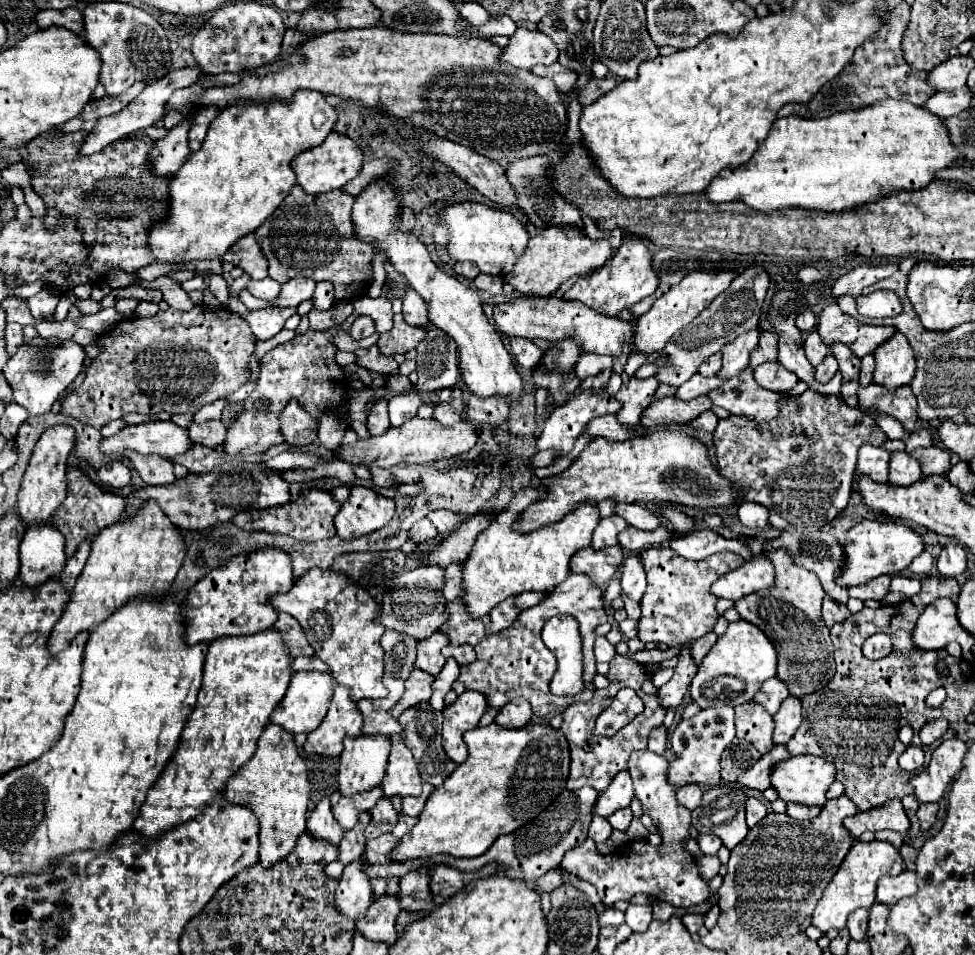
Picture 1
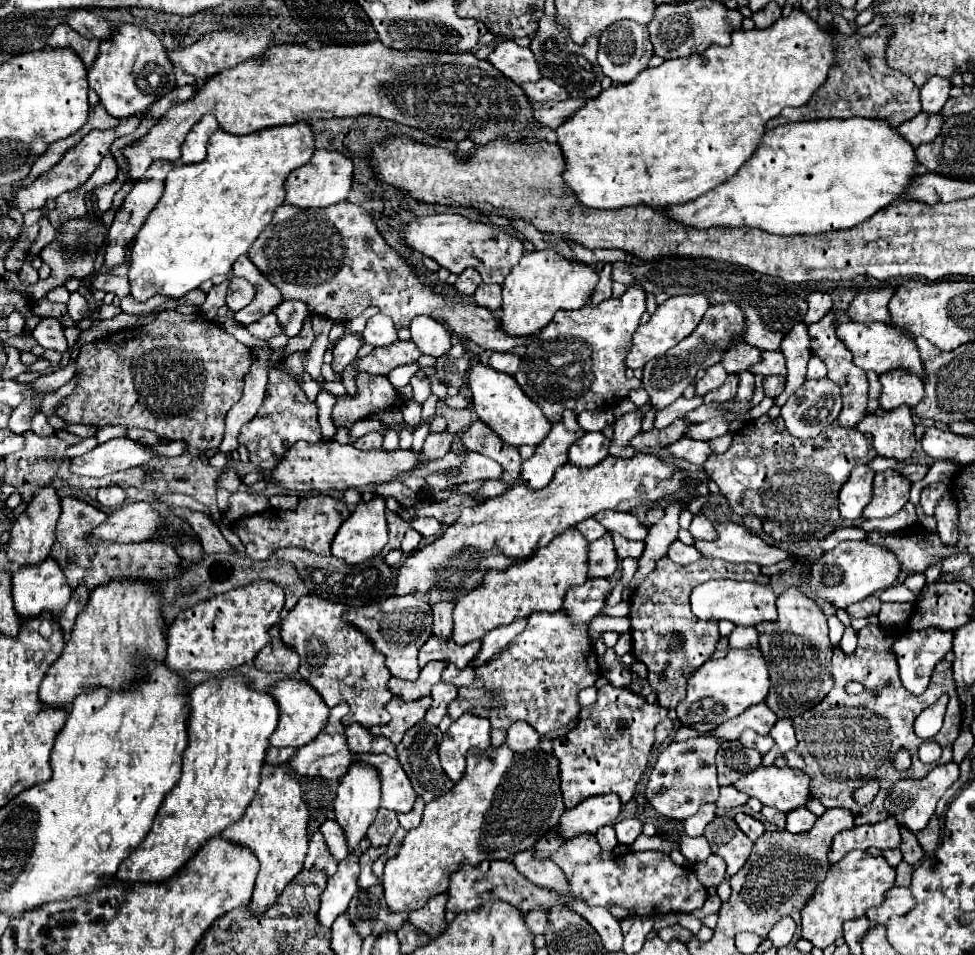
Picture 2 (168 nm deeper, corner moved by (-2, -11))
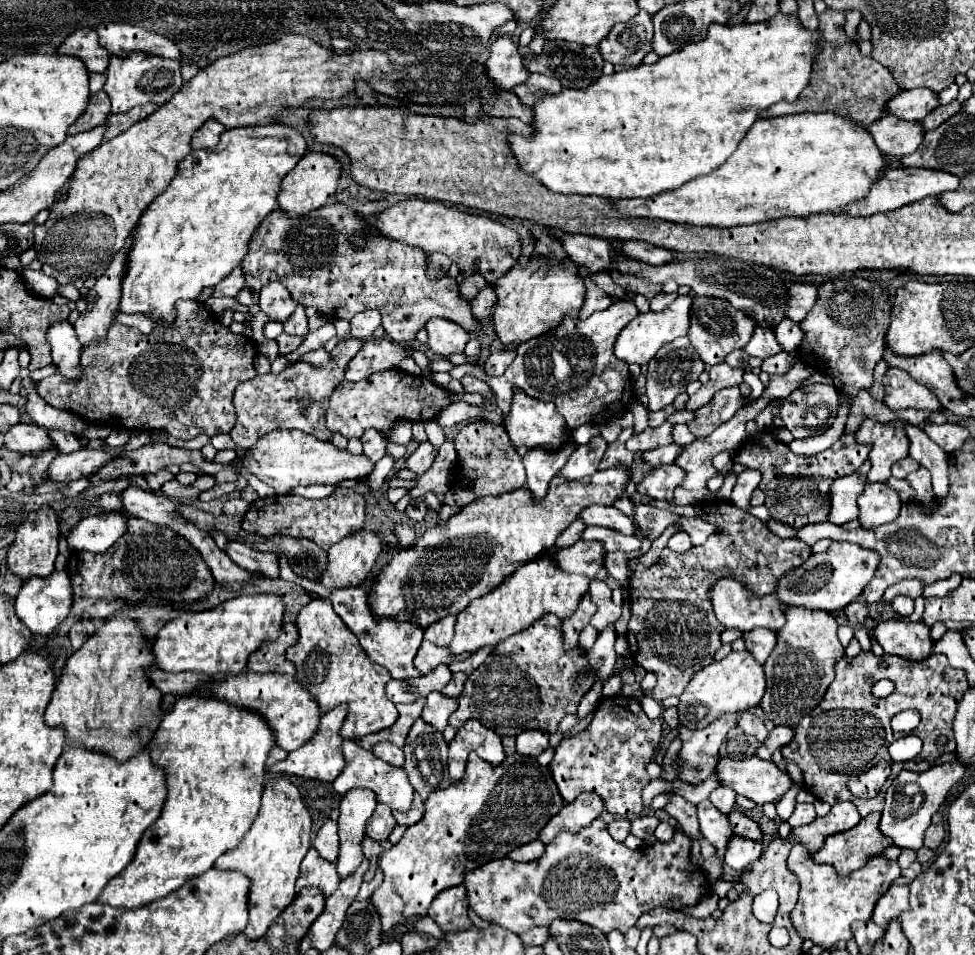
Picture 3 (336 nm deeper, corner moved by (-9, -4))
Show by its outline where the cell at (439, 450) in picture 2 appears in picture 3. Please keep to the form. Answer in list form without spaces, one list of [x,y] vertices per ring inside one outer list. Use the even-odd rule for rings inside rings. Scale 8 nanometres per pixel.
[[[423,441],[423,443],[415,449],[415,453],[411,453],[411,455],[407,457],[405,467],[411,469],[411,471],[415,471],[417,475],[421,475],[421,473],[425,473],[425,471],[433,465],[435,457],[437,457],[437,449],[431,445],[431,441]]]

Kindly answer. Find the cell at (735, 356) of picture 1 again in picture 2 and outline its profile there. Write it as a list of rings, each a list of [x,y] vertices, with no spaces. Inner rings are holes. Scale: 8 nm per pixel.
[[[730,374],[728,380],[718,388],[718,390],[712,390],[704,396],[704,402],[714,402],[714,404],[724,404],[724,402],[732,402],[734,396],[736,396],[736,386],[738,386],[738,376],[736,374]]]

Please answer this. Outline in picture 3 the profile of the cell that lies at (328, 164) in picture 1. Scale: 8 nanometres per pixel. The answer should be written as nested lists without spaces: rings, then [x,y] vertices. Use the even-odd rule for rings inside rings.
[[[307,153],[293,171],[289,171],[283,181],[281,181],[281,191],[279,191],[279,207],[283,211],[287,211],[289,215],[303,215],[309,213],[313,209],[319,209],[323,205],[327,205],[337,191],[337,183],[341,179],[341,171],[343,165],[337,157],[329,155],[329,153]]]

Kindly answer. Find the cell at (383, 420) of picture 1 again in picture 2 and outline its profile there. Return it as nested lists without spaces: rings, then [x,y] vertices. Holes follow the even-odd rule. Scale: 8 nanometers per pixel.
[[[370,432],[370,434],[366,434],[366,436],[356,438],[352,446],[354,446],[354,448],[362,448],[362,450],[380,448],[380,446],[382,446],[382,434],[380,434],[380,432]]]

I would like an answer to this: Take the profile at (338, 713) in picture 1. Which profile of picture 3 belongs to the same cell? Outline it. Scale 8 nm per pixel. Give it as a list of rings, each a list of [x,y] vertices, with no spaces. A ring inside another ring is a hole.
[[[337,705],[329,713],[325,713],[321,717],[321,725],[319,725],[319,731],[315,733],[315,737],[311,741],[307,741],[303,747],[291,751],[287,755],[287,759],[275,763],[269,771],[271,773],[283,773],[283,775],[299,775],[299,777],[309,777],[309,779],[321,779],[321,781],[335,781],[335,777],[339,777],[341,769],[345,767],[345,757],[341,753],[343,737],[339,733],[345,717],[347,717],[345,705]]]

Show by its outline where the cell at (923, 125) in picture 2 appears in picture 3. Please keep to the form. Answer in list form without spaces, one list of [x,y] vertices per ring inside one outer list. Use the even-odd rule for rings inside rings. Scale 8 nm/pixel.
[[[885,115],[867,127],[883,153],[891,157],[905,157],[919,149],[925,137],[925,127],[921,121],[901,121],[899,117]]]

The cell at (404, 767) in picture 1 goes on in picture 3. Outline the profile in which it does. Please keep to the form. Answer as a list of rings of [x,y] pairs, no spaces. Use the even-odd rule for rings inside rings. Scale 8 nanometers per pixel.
[[[345,741],[343,743],[343,755],[345,755],[347,767],[333,781],[333,787],[335,787],[337,793],[343,795],[353,787],[365,787],[365,789],[373,789],[377,793],[377,801],[379,803],[385,803],[395,811],[407,811],[411,807],[411,803],[413,803],[413,787],[411,787],[403,767],[395,767],[395,765],[385,763],[383,759],[375,757],[371,751],[367,751],[361,745],[357,745],[355,741]]]

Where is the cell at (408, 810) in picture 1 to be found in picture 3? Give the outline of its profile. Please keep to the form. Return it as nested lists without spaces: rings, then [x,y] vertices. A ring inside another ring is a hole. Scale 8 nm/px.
[[[415,793],[415,799],[413,799],[411,809],[405,811],[405,813],[393,811],[393,817],[397,819],[397,823],[403,823],[403,825],[411,827],[413,823],[417,823],[417,821],[423,817],[423,813],[425,813],[425,803],[423,803],[423,799],[419,797],[419,793]]]

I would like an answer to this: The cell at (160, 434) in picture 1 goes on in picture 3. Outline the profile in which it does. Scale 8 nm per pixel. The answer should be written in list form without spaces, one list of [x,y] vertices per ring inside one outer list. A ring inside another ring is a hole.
[[[79,449],[67,455],[59,453],[49,465],[49,479],[69,483],[73,479],[81,479],[97,473],[101,467],[105,467],[113,459],[115,455],[103,449]]]

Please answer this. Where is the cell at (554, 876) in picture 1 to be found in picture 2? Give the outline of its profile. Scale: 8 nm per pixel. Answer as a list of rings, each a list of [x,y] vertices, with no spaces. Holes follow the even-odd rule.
[[[532,910],[528,916],[526,916],[526,928],[530,928],[530,934],[532,936],[538,936],[538,934],[544,934],[548,926],[548,914],[544,910]]]

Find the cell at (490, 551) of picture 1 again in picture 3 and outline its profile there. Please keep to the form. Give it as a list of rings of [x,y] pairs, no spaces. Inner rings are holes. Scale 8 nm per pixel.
[[[557,547],[549,549],[543,557],[521,565],[513,575],[509,575],[501,585],[497,585],[491,593],[473,599],[459,615],[455,625],[455,637],[449,645],[451,653],[473,653],[483,645],[495,647],[505,637],[519,633],[521,629],[527,629],[533,621],[543,617],[545,613],[553,613],[559,619],[569,617],[581,599],[583,593],[587,593],[591,579],[585,575],[573,575],[561,571],[561,567],[555,563],[553,555],[557,553]]]

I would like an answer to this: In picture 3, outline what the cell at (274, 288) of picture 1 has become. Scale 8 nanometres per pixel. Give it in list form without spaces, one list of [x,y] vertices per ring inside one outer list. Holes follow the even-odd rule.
[[[237,267],[233,269],[233,273],[229,273],[229,277],[225,277],[225,281],[221,281],[221,285],[215,285],[213,297],[237,297],[243,287],[245,287],[245,273],[243,267]]]

